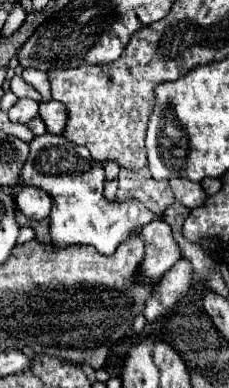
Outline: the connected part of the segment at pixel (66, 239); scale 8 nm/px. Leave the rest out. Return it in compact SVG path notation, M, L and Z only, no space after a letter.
M42 134L30 142L30 156L22 168L24 186L38 186L52 198L50 212L50 242L56 248L68 244L90 244L100 254L114 254L116 248L130 238L136 228L150 220L160 220L163 214L150 212L140 200L106 200L104 198L104 168L92 160L84 146L76 146L56 134Z

